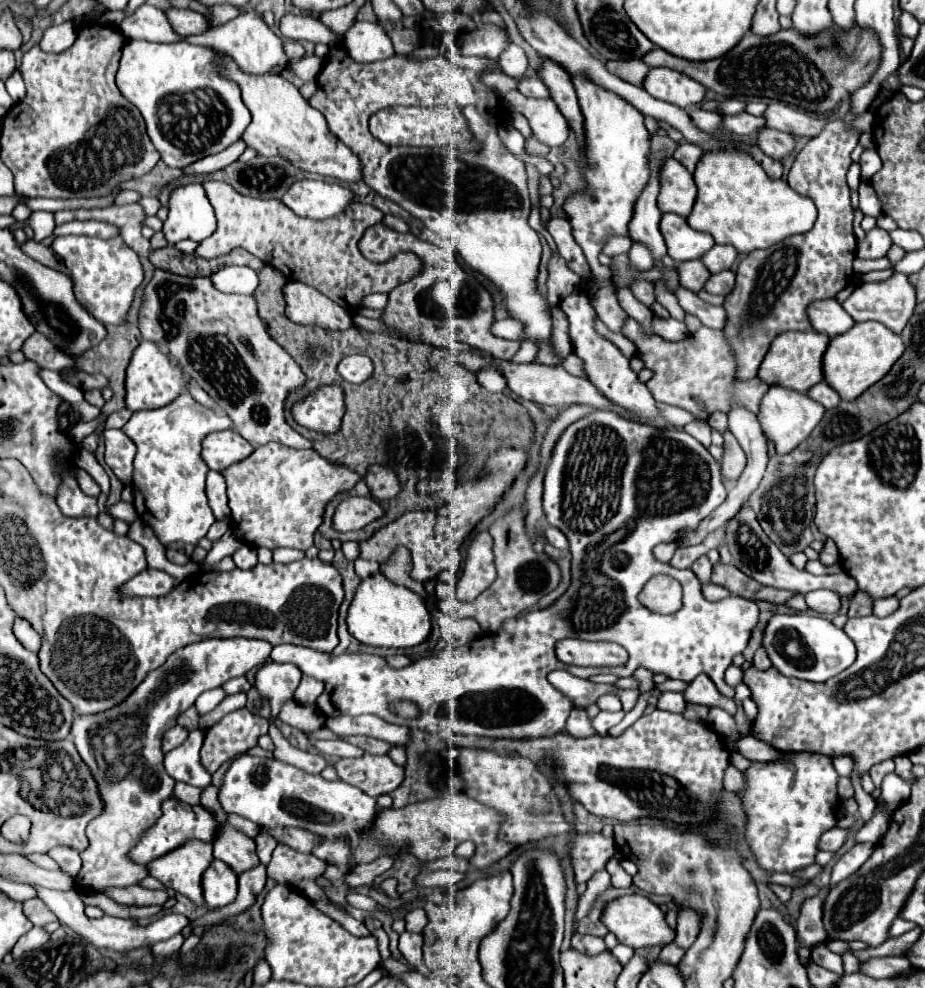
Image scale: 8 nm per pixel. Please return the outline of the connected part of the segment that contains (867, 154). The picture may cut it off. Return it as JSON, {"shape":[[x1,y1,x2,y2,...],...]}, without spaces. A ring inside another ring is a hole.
{"shape":[[875,148,865,149,860,157,859,164,862,180,869,180,882,168,882,160]]}

